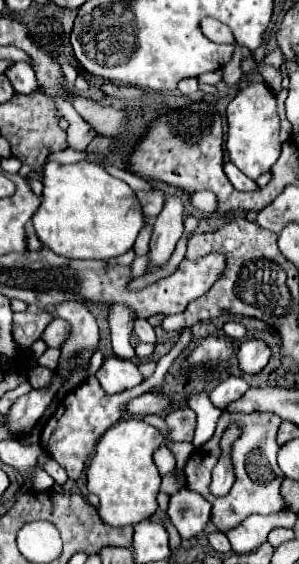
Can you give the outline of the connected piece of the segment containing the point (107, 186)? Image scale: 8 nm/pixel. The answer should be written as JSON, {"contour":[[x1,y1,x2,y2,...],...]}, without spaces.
{"contour":[[50,161,44,169,42,205,32,217,44,247,70,259,102,259,124,255,146,225,136,193,120,179,108,175,102,165,78,161,62,165]]}

